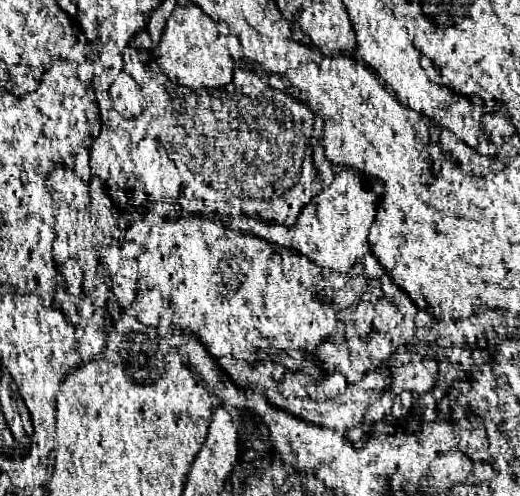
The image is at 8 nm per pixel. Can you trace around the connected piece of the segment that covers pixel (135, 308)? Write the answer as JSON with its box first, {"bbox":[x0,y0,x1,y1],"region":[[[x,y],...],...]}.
{"bbox":[129,288,161,326],"region":[[[149,288],[149,290],[139,290],[135,294],[135,300],[129,308],[129,312],[139,318],[139,322],[143,322],[145,326],[155,326],[157,318],[159,318],[159,308],[161,308],[161,294],[157,288]]]}

